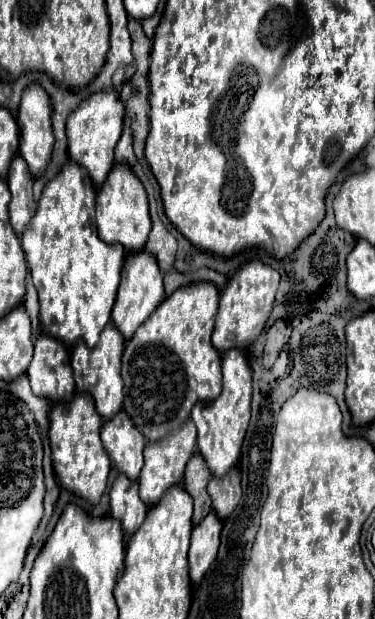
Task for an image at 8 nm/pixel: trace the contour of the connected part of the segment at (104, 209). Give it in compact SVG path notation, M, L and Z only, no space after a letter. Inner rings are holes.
M115 164L107 180L97 190L95 220L97 220L97 230L101 240L119 242L127 252L139 252L145 248L145 242L151 230L147 194L141 180L133 174L133 170L127 164Z

